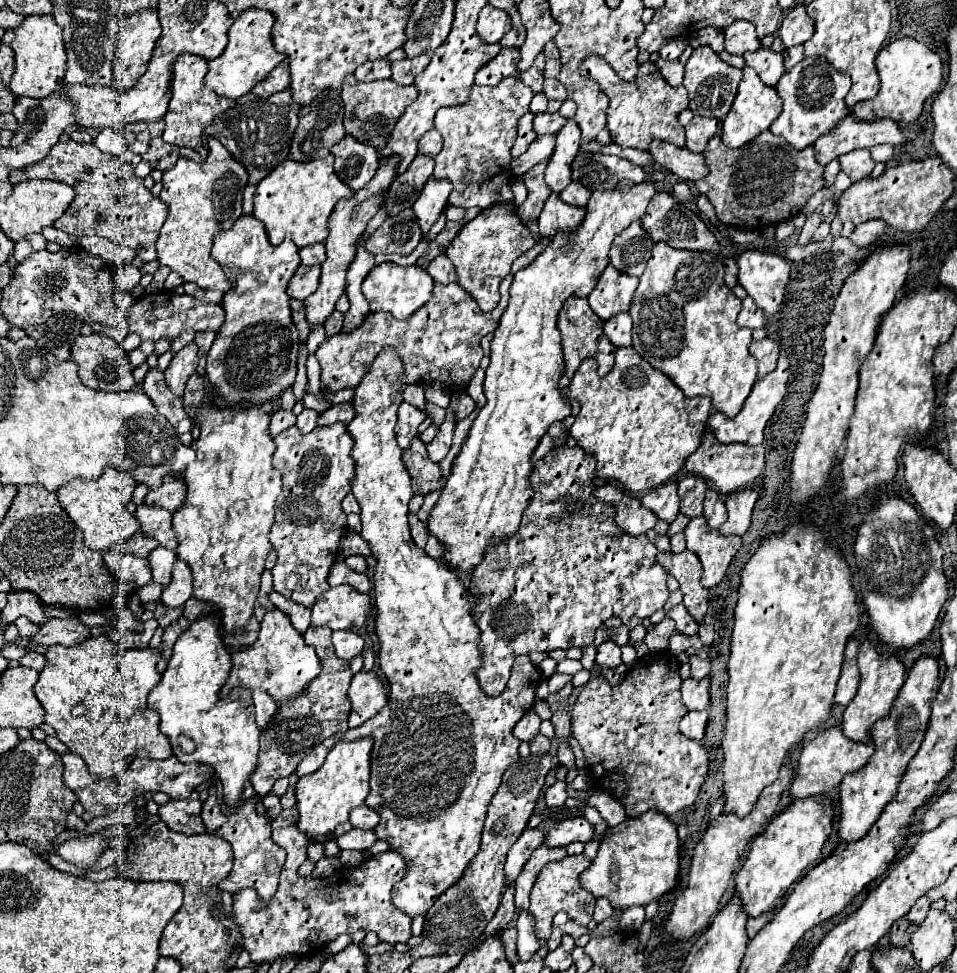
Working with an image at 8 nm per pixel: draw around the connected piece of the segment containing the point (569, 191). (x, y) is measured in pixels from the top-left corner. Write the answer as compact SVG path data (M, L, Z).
M570 182L562 192L560 192L560 200L570 204L570 206L586 206L588 198L590 198L590 190L584 188L580 182Z

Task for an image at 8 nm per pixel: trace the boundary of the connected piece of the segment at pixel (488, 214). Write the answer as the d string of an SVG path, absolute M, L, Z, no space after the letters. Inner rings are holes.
M492 206L468 224L464 224L444 254L452 260L456 268L458 284L478 302L482 312L490 312L500 300L498 286L502 278L510 272L512 262L522 256L534 242L536 240L532 238L528 226L522 224L516 212L508 212L502 206Z

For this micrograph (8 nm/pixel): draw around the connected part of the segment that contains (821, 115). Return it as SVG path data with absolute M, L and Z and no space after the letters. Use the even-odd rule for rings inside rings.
M804 58L794 68L784 72L776 84L778 96L784 100L782 114L772 122L770 132L782 136L796 150L804 150L814 144L818 136L826 134L834 124L848 114L844 96L850 90L850 78L836 72L824 58Z

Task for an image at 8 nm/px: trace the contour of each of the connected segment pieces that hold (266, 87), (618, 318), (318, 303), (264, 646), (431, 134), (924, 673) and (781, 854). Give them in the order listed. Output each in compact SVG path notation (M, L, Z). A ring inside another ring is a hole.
M282 60L262 82L258 82L254 88L252 88L252 94L260 96L260 98L268 98L284 88L290 86L290 72L288 72L288 62Z
M616 314L616 316L612 316L610 320L604 322L604 334L616 348L632 346L630 330L632 330L630 314Z
M398 156L382 158L380 168L376 170L374 178L372 178L362 190L358 190L352 198L340 200L340 202L336 204L334 212L330 214L330 220L328 220L328 238L326 238L326 242L324 242L324 246L326 246L326 260L324 260L324 264L322 264L322 276L320 276L320 282L318 282L318 290L316 290L314 294L310 294L310 296L304 300L306 316L308 316L308 322L310 322L310 324L322 324L322 322L334 312L334 304L336 304L338 298L344 294L346 272L348 272L348 266L350 266L352 260L354 260L358 236L362 236L366 224L368 224L368 222L372 220L372 216L380 210L384 192L386 192L388 186L392 184L392 180L394 180L394 176L396 176L396 170L398 170Z
M282 610L266 612L260 626L262 628L258 640L248 650L232 654L232 670L226 684L220 690L220 696L226 696L226 692L240 686L248 690L260 688L268 692L276 704L294 700L294 696L298 696L298 692L302 692L302 688L306 688L306 684L310 684L310 680L318 676L318 672L322 670L322 662L318 660L314 648L304 644L302 634L294 630L294 626Z
M428 130L422 140L420 140L420 146L418 146L418 152L424 154L424 156L436 156L442 148L442 136L436 132L436 130Z
M922 656L912 666L890 714L872 726L872 740L874 740L876 750L874 750L870 762L860 772L844 776L842 784L840 784L838 844L856 842L858 838L862 838L870 830L870 826L878 820L884 806L894 798L910 758L918 752L918 748L924 740L926 726L930 720L932 700L938 694L938 686L940 686L940 682L938 682L936 660L930 656Z
M836 794L792 802L782 814L772 818L768 828L752 842L748 858L736 874L736 896L740 896L748 916L760 916L774 910L776 902L786 896L802 870L820 858L820 850L832 832L834 800Z

